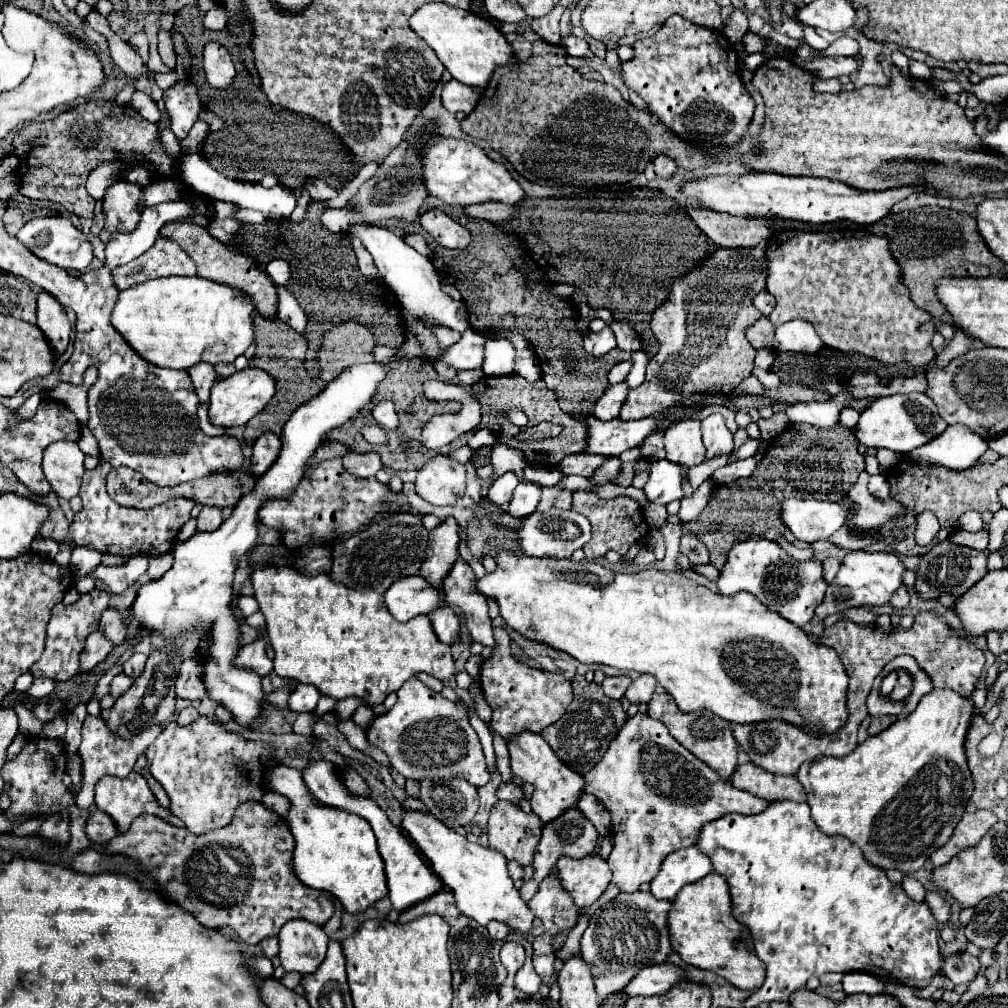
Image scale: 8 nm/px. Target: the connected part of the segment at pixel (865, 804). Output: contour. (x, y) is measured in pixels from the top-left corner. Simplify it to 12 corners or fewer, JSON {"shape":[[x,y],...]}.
{"shape":[[951,689],[797,777],[817,827],[909,875],[973,793]]}

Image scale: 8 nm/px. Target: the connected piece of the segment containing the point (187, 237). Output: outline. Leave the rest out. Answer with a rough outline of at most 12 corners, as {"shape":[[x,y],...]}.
{"shape":[[167,223],[197,275],[239,287],[263,317],[275,317],[275,287],[253,261],[201,225]]}

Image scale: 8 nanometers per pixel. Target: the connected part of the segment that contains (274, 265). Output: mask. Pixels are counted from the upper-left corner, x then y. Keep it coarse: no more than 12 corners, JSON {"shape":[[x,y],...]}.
{"shape":[[285,259],[267,263],[267,273],[277,285],[287,285],[291,269]]}

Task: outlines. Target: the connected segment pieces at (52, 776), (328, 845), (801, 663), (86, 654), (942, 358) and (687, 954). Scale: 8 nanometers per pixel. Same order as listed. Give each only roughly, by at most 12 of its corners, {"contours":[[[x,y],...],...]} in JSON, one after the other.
{"contours":[[[29,737],[3,765],[5,815],[71,813],[71,855],[91,847],[89,811],[61,783],[63,741]],[[269,767],[291,799],[293,869],[351,915],[389,893],[363,817],[317,805],[301,771]],[[495,555],[527,639],[683,713],[847,723],[835,649],[677,571]],[[95,631],[87,637],[79,657],[81,673],[95,669],[113,649],[111,641]],[[957,331],[953,341],[937,355],[937,365],[947,365],[955,355],[963,355],[975,339]],[[727,881],[685,885],[669,911],[675,951],[739,989],[765,965],[731,915]]]}

